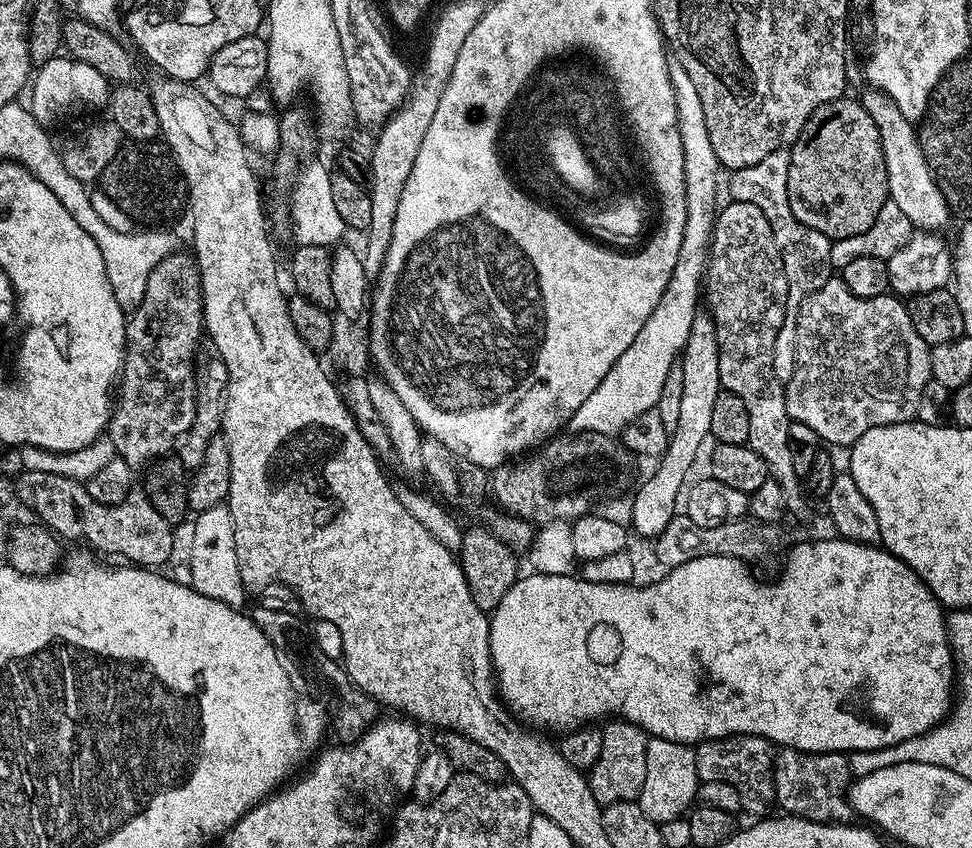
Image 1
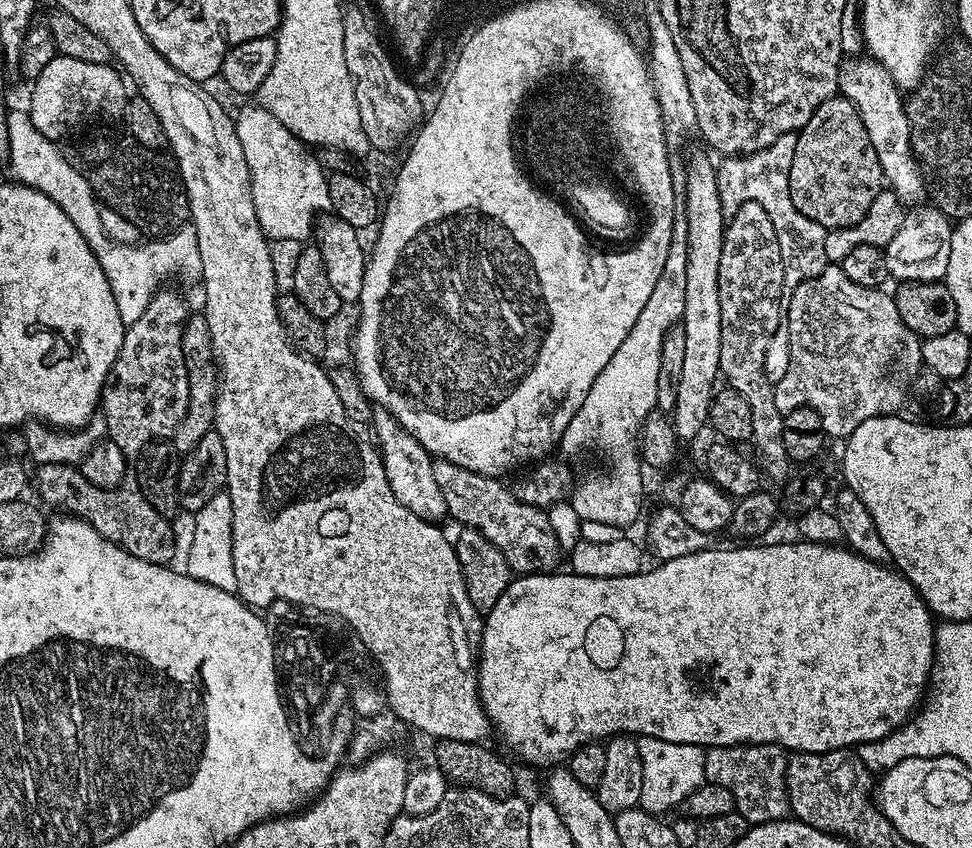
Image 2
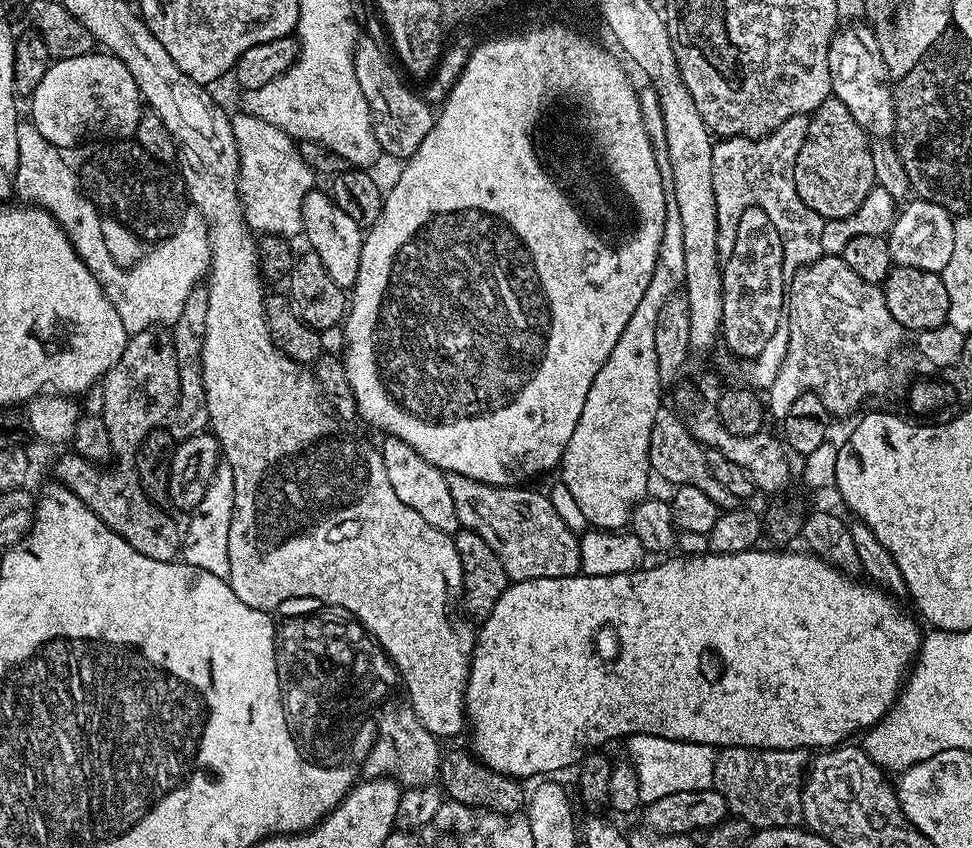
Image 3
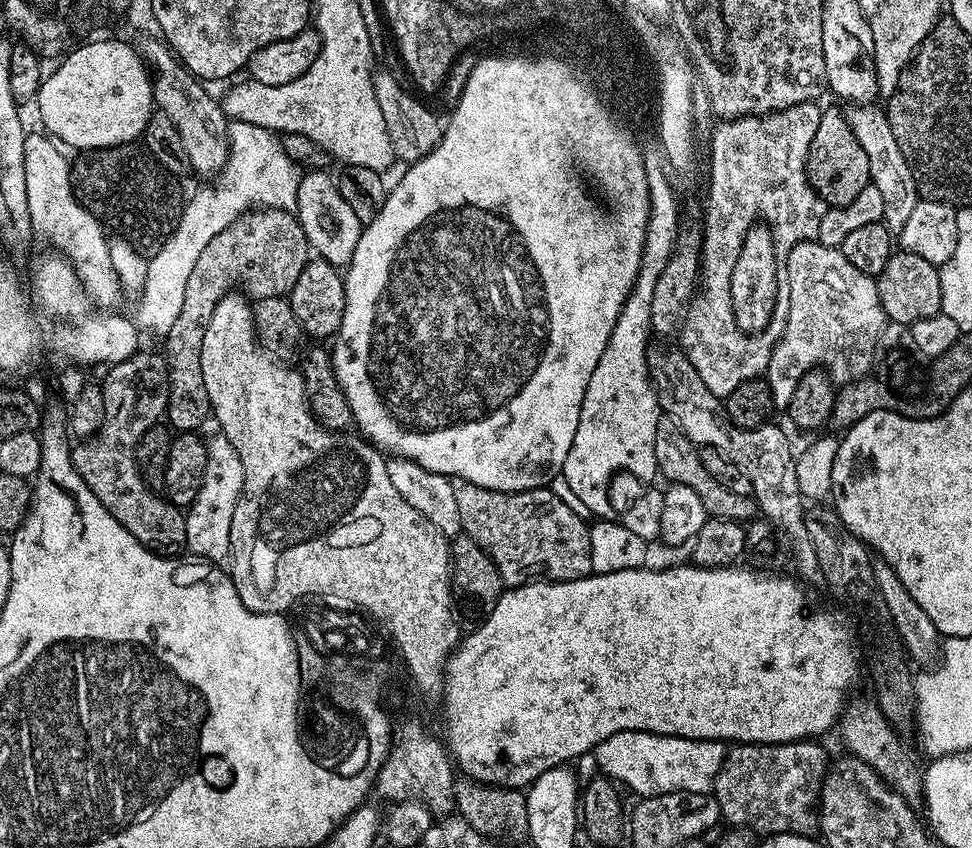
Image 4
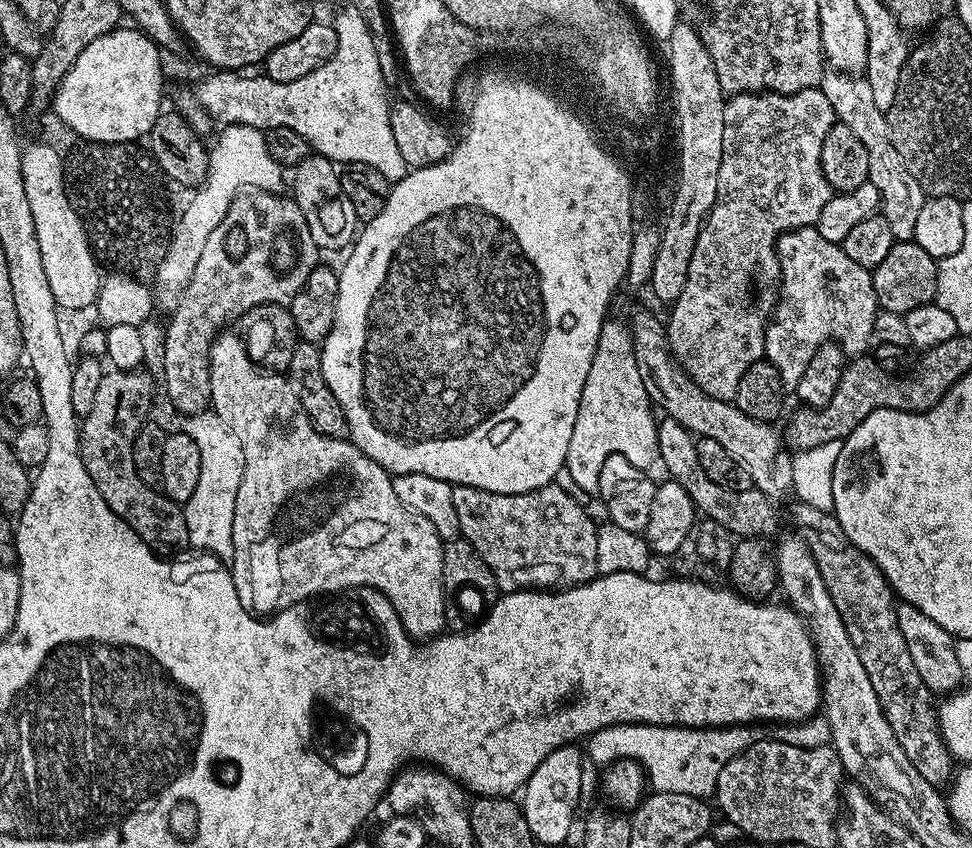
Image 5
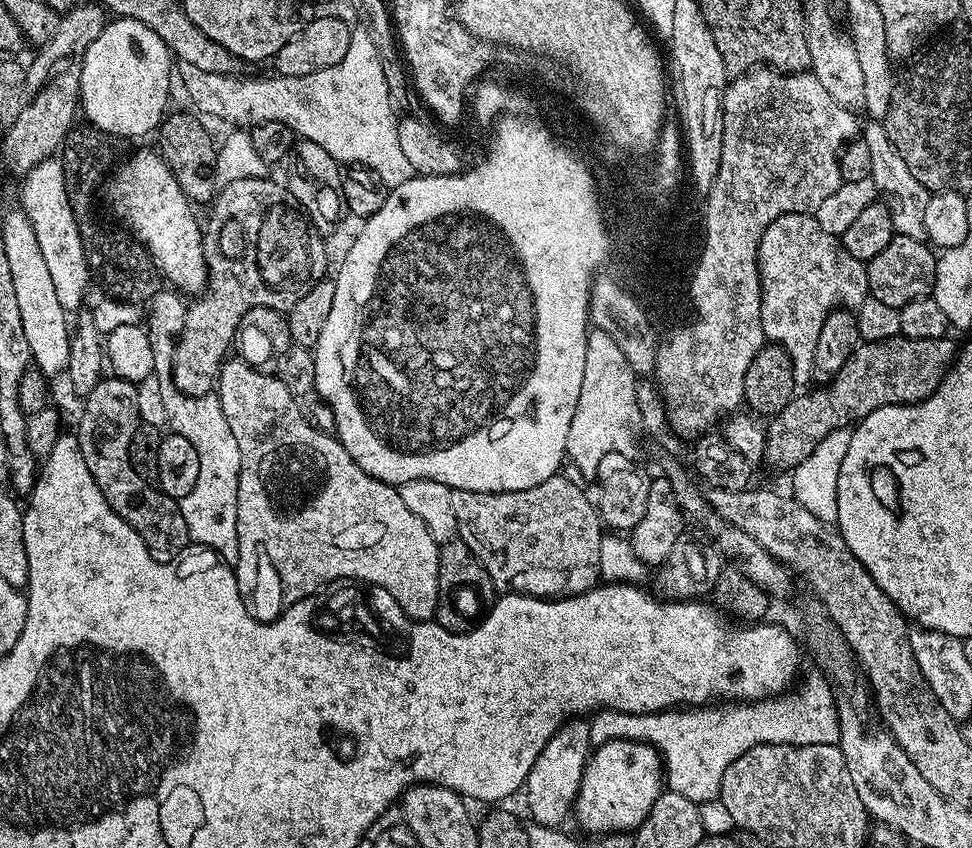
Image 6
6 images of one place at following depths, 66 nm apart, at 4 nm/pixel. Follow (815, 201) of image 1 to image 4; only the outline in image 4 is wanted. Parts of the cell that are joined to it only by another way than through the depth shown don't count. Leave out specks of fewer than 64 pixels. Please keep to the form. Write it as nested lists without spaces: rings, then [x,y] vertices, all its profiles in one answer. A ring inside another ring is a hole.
[[[836,108],[829,112],[828,109],[821,111],[818,130],[808,151],[808,180],[812,183],[813,190],[820,195],[825,205],[841,208],[854,202],[854,198],[858,198],[858,194],[866,190],[870,178],[866,153],[848,125],[845,113]]]

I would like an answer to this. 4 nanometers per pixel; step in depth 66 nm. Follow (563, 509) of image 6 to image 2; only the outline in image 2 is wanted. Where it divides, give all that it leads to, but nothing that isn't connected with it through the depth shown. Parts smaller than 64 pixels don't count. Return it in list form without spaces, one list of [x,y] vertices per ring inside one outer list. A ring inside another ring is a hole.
[[[433,459],[434,479],[442,490],[442,498],[446,498],[448,516],[457,520],[457,525],[478,530],[506,558],[506,562],[516,574],[535,574],[537,572],[552,572],[557,567],[561,553],[554,538],[554,530],[548,521],[548,513],[543,508],[535,508],[533,504],[523,504],[511,487],[503,488],[501,481],[494,476],[483,476],[474,470],[466,470],[466,466],[458,466],[449,460]]]

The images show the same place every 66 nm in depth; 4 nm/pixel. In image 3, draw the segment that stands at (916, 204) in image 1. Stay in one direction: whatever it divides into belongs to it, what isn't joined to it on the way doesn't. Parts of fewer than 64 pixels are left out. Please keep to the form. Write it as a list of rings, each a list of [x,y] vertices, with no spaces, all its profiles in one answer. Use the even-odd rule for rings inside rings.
[[[867,23],[864,24],[858,25],[856,32],[837,31],[830,42],[828,61],[832,96],[842,101],[850,114],[854,114],[854,122],[858,122],[869,137],[891,137],[896,131],[896,111],[892,101],[894,88],[875,31]]]

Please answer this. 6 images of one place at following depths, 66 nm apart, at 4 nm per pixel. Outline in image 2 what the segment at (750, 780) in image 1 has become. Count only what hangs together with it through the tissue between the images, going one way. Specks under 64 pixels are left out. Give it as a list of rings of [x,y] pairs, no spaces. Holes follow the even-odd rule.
[[[735,744],[709,748],[704,753],[704,779],[709,784],[726,786],[734,794],[735,811],[746,818],[749,825],[769,824],[789,815],[786,770],[788,756],[785,749],[774,744]]]

